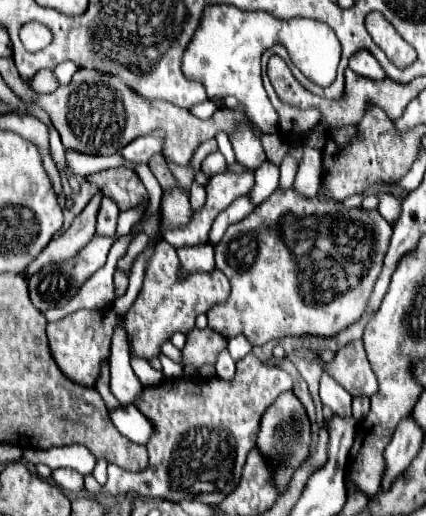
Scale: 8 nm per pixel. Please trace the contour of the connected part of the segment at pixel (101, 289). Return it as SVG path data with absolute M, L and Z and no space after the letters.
M136 232L118 238L118 242L112 246L112 250L110 250L110 254L108 254L108 260L106 260L106 264L104 264L104 268L100 268L100 270L78 290L78 294L76 294L64 308L52 308L52 310L48 310L48 312L46 312L48 322L60 320L60 318L64 318L64 316L68 316L68 314L72 314L72 312L76 312L76 310L80 310L80 308L86 308L86 310L106 308L106 306L110 306L110 304L114 302L114 270L116 270L116 262L118 262L118 258L126 252L126 248L128 248L128 244L130 244L130 240L132 240L134 234L136 234Z

